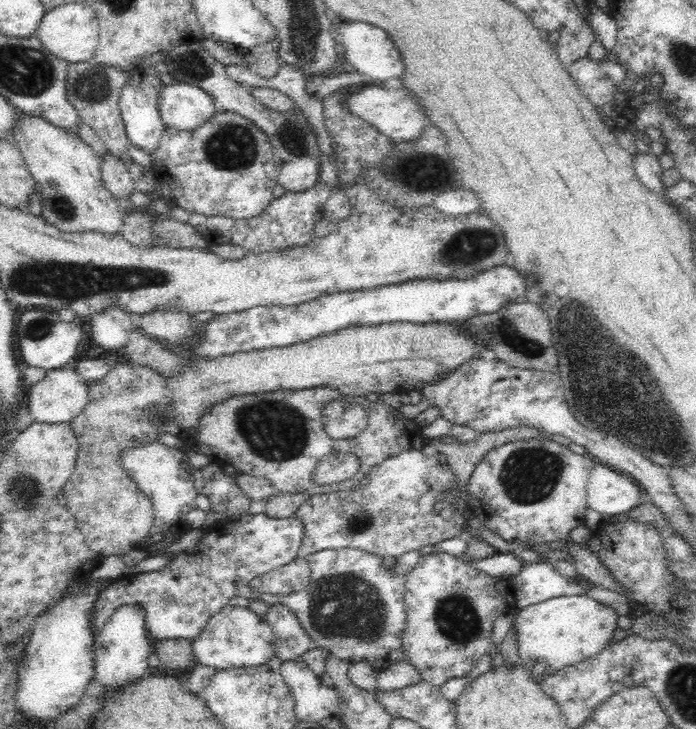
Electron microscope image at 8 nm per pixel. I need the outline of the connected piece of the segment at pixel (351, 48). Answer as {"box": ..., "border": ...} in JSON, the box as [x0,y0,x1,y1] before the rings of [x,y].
{"box":[330,22,404,82],"border":[[[334,22],[330,26],[333,41],[345,48],[345,60],[352,70],[366,76],[369,82],[382,82],[390,78],[399,78],[404,70],[404,62],[400,51],[388,33],[377,26],[365,22]]]}

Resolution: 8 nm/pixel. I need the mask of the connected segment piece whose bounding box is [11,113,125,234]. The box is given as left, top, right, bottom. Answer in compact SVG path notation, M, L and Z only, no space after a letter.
M20 114L14 122L12 140L16 142L23 154L23 160L30 174L36 180L37 191L35 199L41 201L41 217L52 226L64 232L102 232L102 234L119 234L124 226L125 212L118 209L118 202L104 185L101 178L101 162L94 149L84 142L76 132L52 126L39 116Z

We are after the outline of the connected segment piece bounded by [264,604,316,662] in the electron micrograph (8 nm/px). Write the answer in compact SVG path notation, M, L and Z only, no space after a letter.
M272 604L264 619L272 627L277 646L276 656L280 661L296 660L316 647L298 617L287 606Z

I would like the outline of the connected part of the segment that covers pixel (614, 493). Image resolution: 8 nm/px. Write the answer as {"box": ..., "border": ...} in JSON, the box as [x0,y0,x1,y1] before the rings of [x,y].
{"box":[587,462,644,517],"border":[[[600,462],[592,467],[587,484],[588,508],[605,517],[619,516],[644,501],[639,484],[632,482],[630,477]]]}

